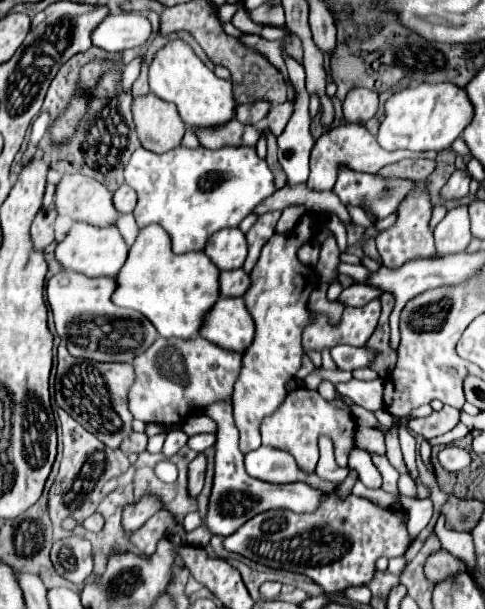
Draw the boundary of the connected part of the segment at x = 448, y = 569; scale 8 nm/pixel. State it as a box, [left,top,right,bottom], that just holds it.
[425,549,467,581]

